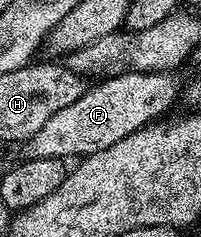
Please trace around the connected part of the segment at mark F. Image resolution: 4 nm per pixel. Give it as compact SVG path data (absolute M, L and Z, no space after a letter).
M120 70L109 75L101 84L88 86L76 102L54 114L36 134L23 141L23 155L29 160L34 158L83 158L122 142L139 128L159 121L164 112L182 96L182 80L170 72L133 72Z

